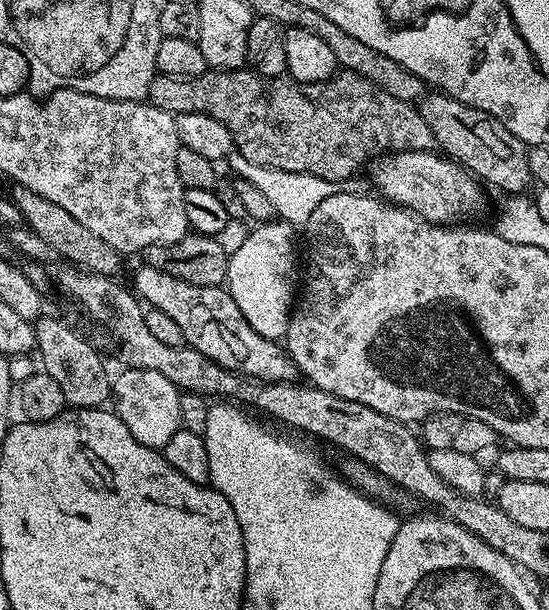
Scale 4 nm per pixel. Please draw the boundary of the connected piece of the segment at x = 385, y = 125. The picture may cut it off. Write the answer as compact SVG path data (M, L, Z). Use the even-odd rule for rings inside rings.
M210 68L202 72L202 76L189 78L157 72L148 85L146 101L173 116L186 112L214 116L214 120L230 128L233 147L246 156L250 164L295 174L313 174L325 178L329 184L346 181L351 174L358 173L364 165L365 169L382 154L398 150L432 150L436 146L434 132L430 132L426 120L422 120L419 109L413 103L398 100L398 96L390 96L390 92L382 92L382 88L370 84L370 80L347 72L337 72L325 82L296 82L287 76L267 78L251 68Z

